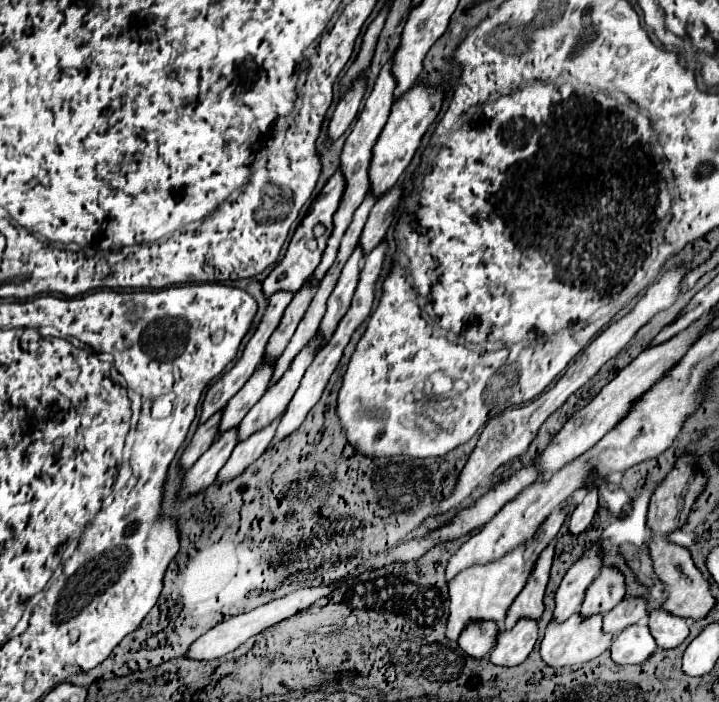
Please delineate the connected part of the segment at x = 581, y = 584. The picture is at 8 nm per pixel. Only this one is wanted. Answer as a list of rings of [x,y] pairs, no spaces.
[[[595,545],[563,577],[555,595],[555,613],[551,619],[553,623],[563,623],[581,609],[585,591],[599,573],[599,569],[601,569],[601,553],[599,545]]]

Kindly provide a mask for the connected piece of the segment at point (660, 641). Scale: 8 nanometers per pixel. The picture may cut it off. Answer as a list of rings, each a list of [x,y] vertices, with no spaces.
[[[663,609],[649,613],[649,629],[657,641],[657,647],[661,649],[679,647],[689,635],[685,619],[675,619],[675,615],[669,615]]]

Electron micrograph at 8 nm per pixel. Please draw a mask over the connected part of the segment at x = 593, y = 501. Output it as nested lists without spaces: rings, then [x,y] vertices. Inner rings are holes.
[[[593,487],[593,489],[587,491],[585,499],[575,507],[575,511],[573,511],[571,519],[569,519],[569,529],[571,529],[571,533],[579,535],[581,531],[585,531],[587,525],[591,523],[593,515],[595,515],[595,511],[597,511],[597,507],[599,507],[599,505],[597,505],[597,487]]]

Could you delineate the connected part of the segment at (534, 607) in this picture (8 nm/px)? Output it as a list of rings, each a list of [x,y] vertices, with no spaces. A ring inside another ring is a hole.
[[[553,543],[551,547],[547,547],[547,551],[543,551],[535,571],[531,573],[531,579],[527,581],[527,587],[519,593],[519,599],[515,599],[515,603],[511,605],[511,611],[507,611],[507,619],[503,621],[503,627],[507,631],[513,629],[513,625],[519,619],[539,621],[543,613],[543,595],[545,595],[545,587],[549,581],[551,561],[553,561]]]

